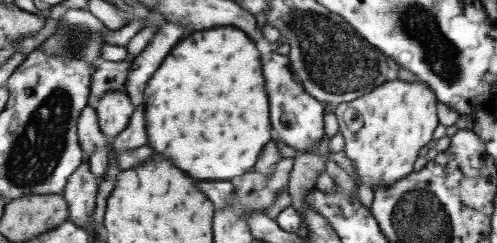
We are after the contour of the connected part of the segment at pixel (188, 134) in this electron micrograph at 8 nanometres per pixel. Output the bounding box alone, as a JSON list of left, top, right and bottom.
[144,28,273,180]

